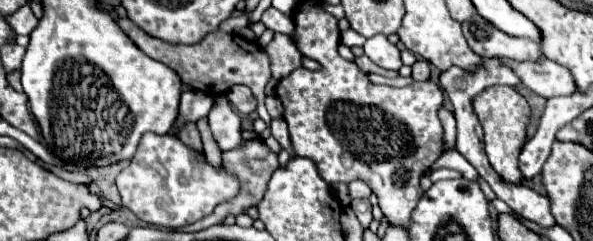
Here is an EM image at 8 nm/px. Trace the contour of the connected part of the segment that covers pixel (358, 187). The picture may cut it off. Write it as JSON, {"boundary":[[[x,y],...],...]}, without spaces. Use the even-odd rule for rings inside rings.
{"boundary":[[[352,181],[348,187],[350,187],[350,197],[352,199],[356,199],[356,197],[370,197],[372,195],[370,187],[364,181]]]}

